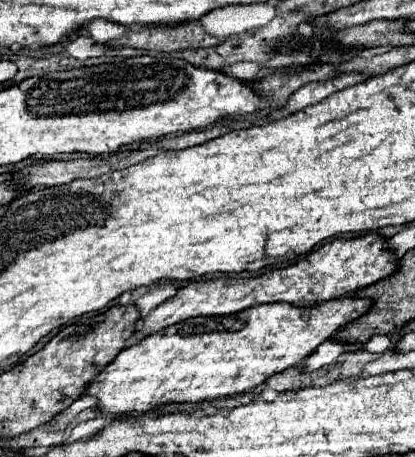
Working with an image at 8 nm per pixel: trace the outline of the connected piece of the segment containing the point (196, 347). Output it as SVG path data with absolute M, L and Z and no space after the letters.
M346 296L302 308L276 302L256 304L232 316L190 318L122 350L86 388L86 394L96 396L100 410L114 416L150 412L164 404L212 402L244 394L310 356L340 326L360 318L370 308L370 298Z

